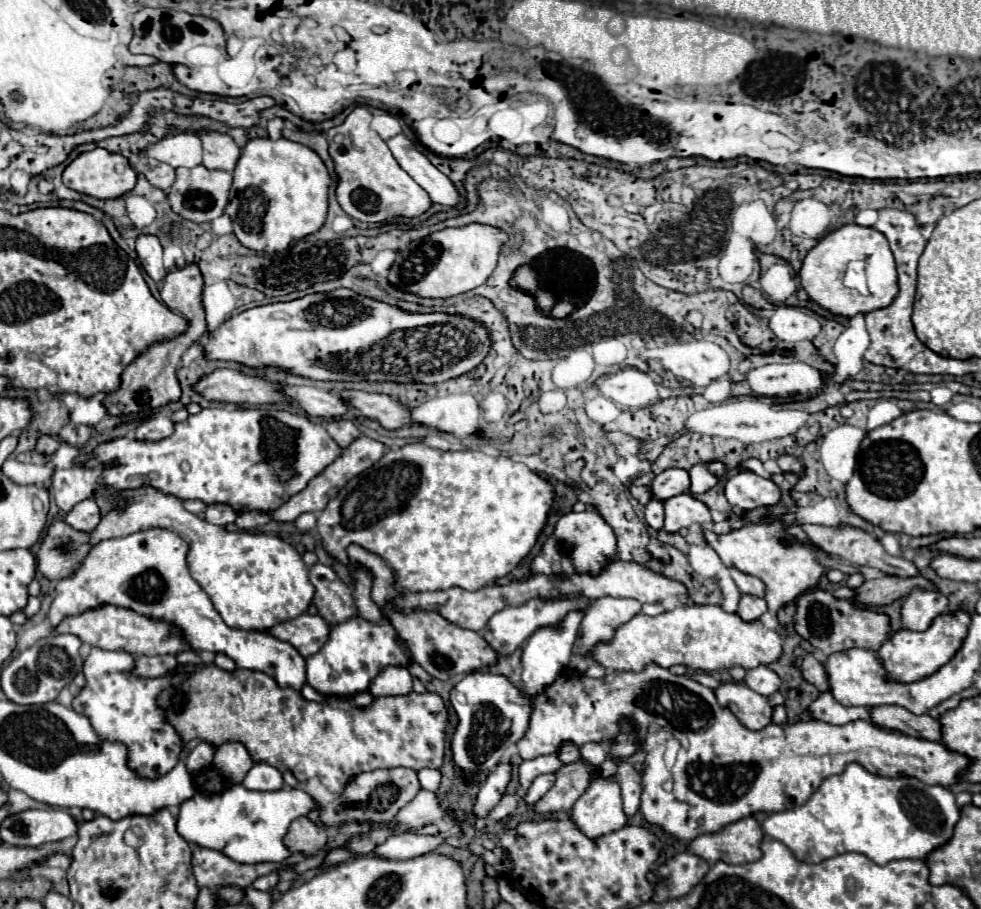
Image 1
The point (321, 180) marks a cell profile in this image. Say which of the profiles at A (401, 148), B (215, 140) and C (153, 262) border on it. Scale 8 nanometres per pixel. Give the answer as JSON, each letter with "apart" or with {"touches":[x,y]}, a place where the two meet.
{"A":"apart","B":{"touches":[237,161]},"C":"apart"}

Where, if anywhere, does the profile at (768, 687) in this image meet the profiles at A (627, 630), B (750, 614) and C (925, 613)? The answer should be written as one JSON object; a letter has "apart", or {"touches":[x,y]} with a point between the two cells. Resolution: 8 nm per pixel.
{"A":{"touches":[757,666]},"B":"apart","C":"apart"}

